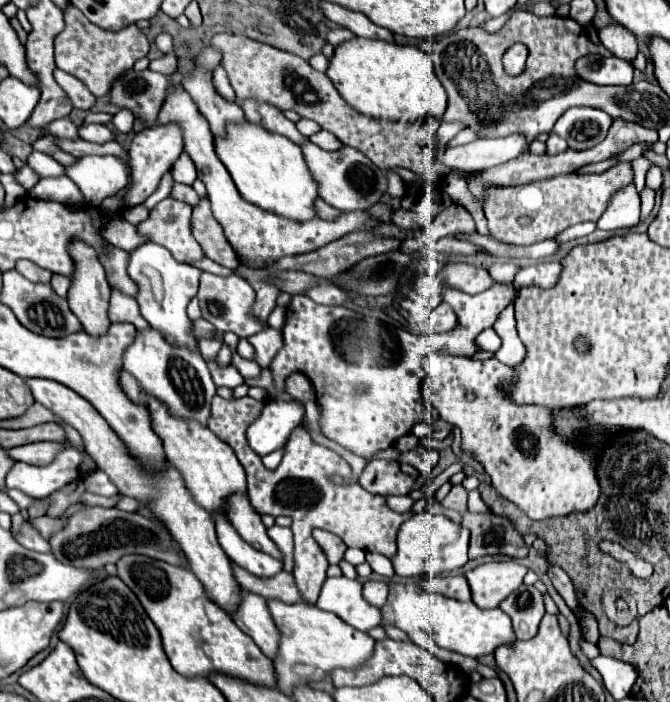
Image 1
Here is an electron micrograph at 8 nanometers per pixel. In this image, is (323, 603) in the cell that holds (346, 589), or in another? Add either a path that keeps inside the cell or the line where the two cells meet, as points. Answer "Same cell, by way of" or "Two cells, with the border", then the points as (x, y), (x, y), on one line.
Same cell, by way of (332, 593)

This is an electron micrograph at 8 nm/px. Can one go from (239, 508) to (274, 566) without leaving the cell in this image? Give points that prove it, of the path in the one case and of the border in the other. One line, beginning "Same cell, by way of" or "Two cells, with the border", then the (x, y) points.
Two cells, with the border (225, 516), (228, 517), (236, 532), (250, 546), (283, 561)

